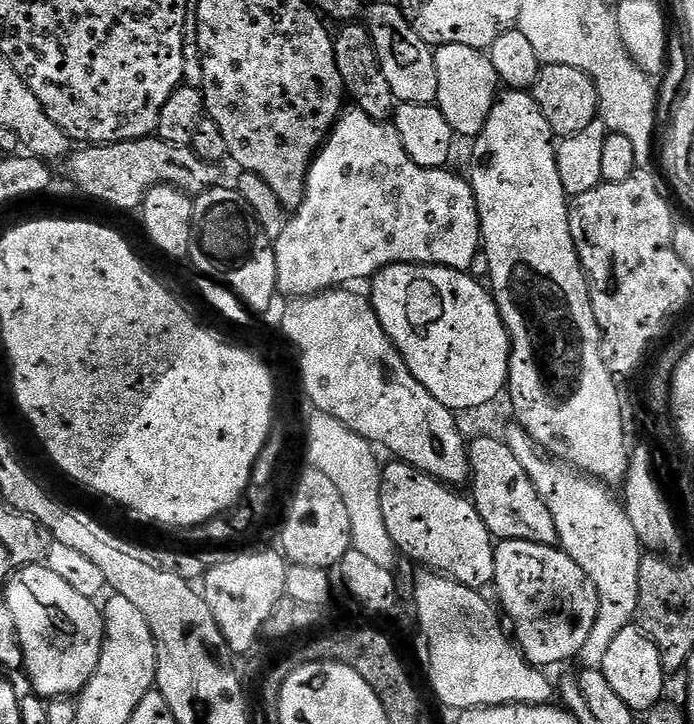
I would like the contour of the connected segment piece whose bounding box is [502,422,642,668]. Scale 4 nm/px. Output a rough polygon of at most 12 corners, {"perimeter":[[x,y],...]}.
{"perimeter":[[502,439],[598,592],[578,660],[599,668],[636,619],[638,534],[605,485]]}

